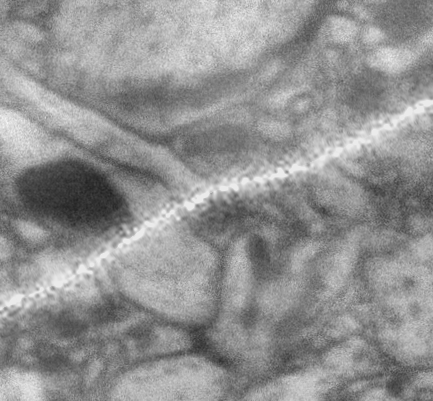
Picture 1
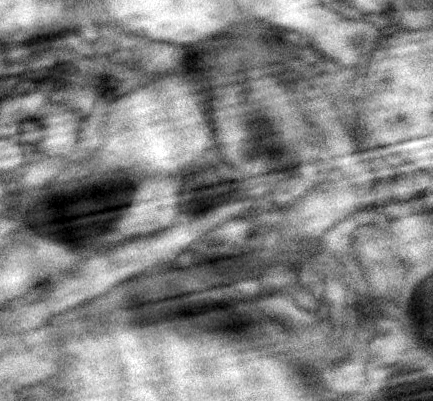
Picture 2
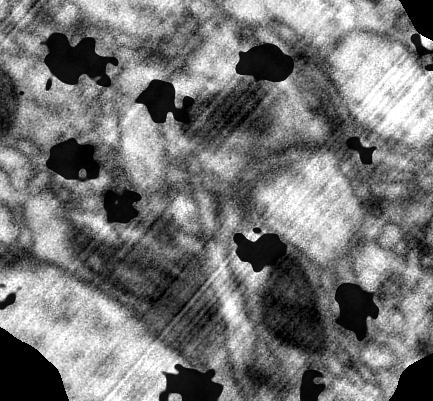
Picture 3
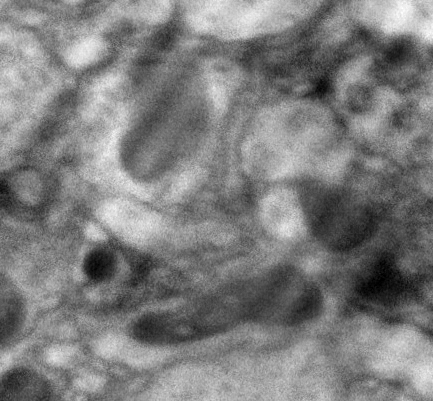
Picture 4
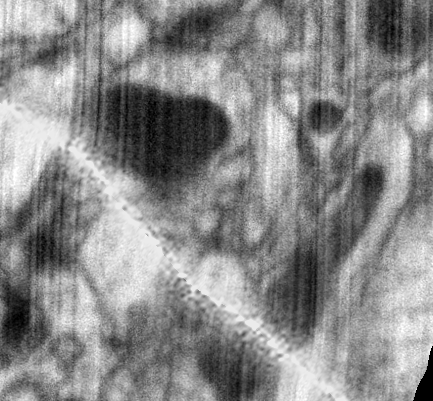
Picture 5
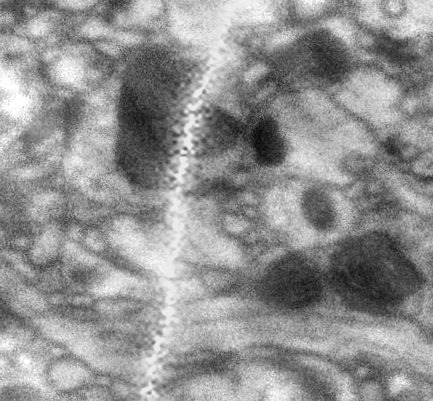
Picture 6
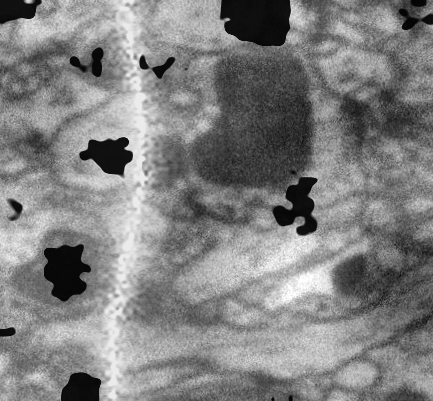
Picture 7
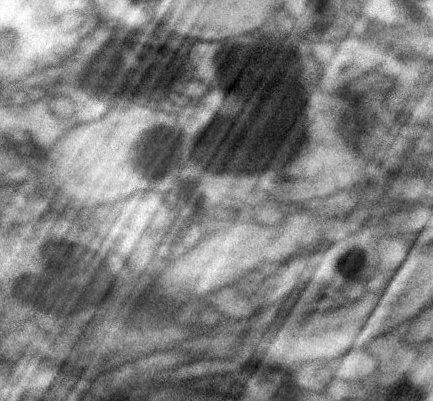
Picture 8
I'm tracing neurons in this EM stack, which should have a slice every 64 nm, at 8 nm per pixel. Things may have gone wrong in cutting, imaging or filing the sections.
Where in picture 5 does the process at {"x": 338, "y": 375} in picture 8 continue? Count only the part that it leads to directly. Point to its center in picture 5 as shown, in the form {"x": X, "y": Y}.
{"x": 423, "y": 117}

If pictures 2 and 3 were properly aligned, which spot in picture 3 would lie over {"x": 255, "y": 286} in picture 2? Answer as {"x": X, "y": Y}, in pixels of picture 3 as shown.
{"x": 127, "y": 229}

